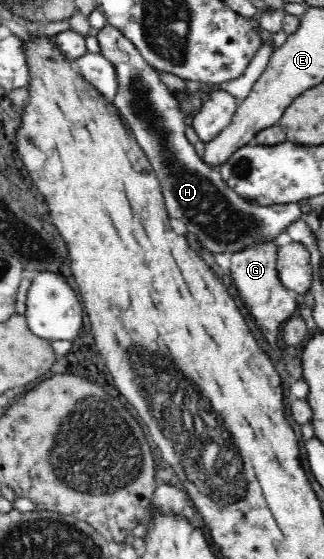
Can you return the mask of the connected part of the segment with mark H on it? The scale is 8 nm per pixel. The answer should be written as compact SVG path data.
M107 22L98 31L101 53L117 70L118 89L113 106L133 129L139 145L157 171L169 215L181 221L211 254L239 253L253 245L273 243L287 227L301 218L299 203L259 206L243 199L221 177L220 171L203 163L185 136L185 124L170 89L159 79L139 48L121 29Z

